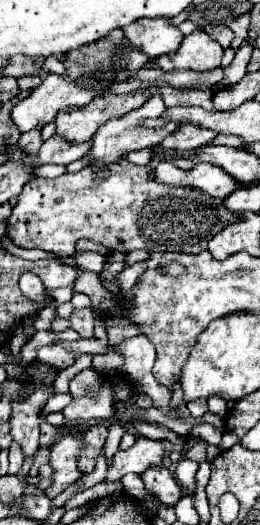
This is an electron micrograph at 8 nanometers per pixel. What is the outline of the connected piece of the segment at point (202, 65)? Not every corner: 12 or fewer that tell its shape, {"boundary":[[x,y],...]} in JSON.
{"boundary":[[204,30],[184,36],[162,70],[206,72],[220,66],[222,46]]}

